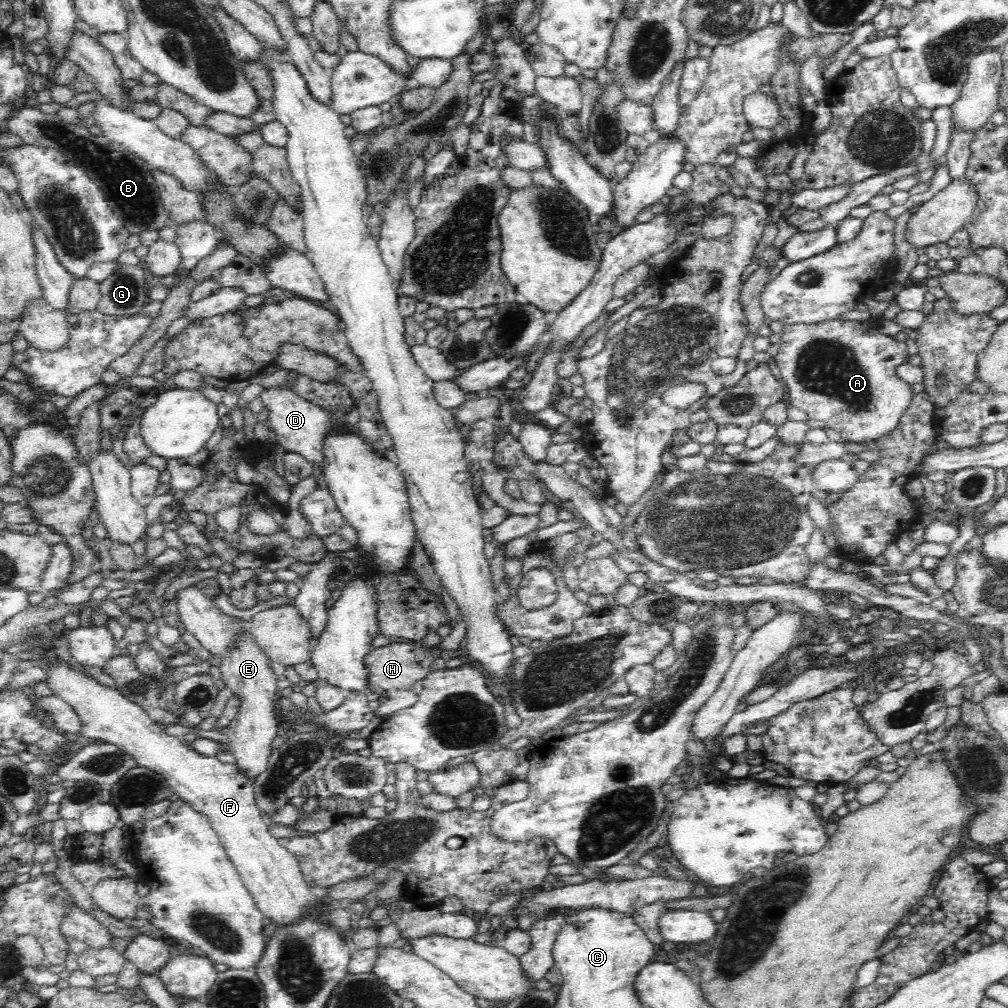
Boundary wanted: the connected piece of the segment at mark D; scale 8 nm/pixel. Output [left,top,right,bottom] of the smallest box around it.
[258,387,329,466]

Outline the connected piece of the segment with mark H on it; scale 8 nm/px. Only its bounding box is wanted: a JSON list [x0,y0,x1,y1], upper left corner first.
[364,641,437,698]

